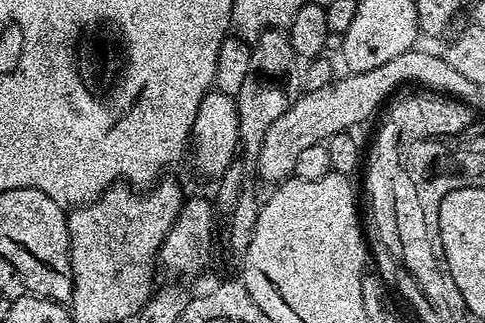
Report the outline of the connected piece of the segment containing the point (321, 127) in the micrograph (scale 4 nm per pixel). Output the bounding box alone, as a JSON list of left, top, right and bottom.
[255,49,461,184]

